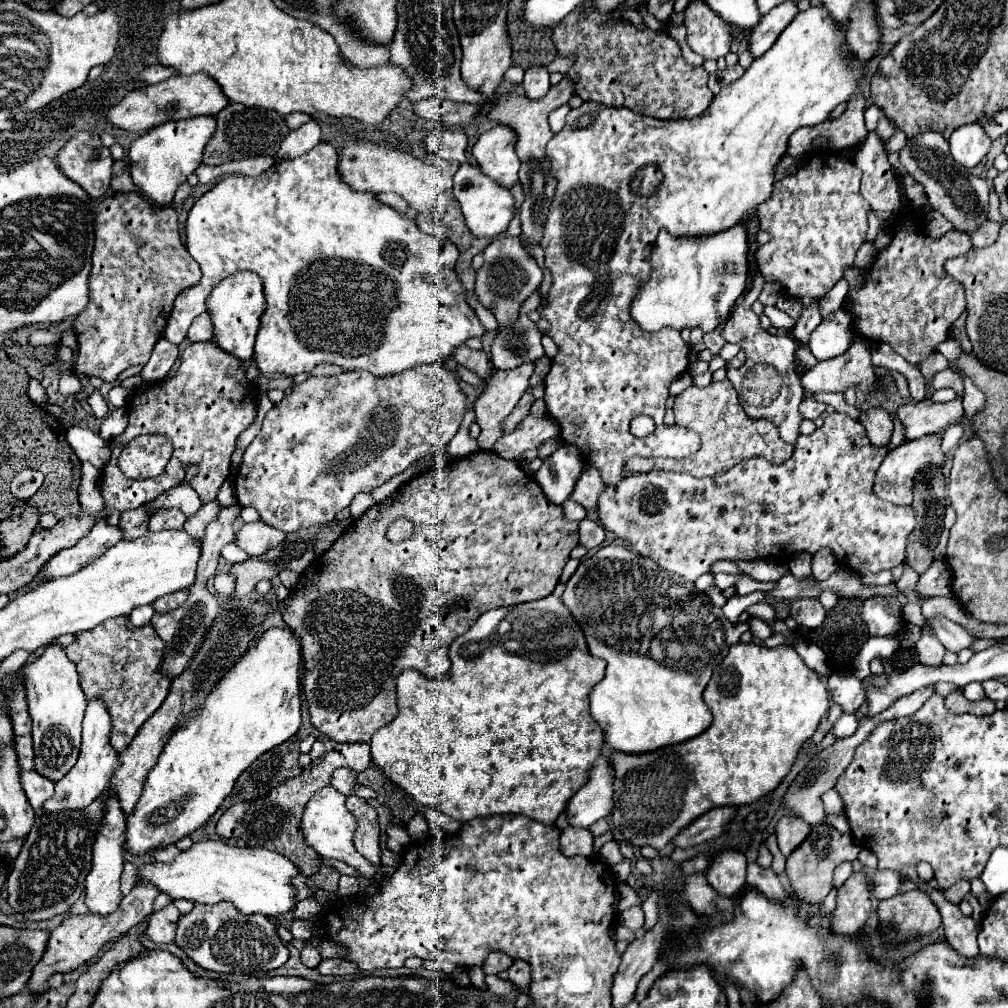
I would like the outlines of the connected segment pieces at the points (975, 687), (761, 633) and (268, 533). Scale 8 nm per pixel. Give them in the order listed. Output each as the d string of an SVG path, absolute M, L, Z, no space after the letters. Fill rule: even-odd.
M971 682L971 684L967 684L967 686L963 688L963 694L965 694L967 700L981 700L981 698L985 698L985 692L983 692L983 688L981 688L981 682Z
M757 616L749 618L749 630L751 630L753 636L757 636L761 640L765 640L765 638L769 638L773 634L773 628L763 618L757 618Z
M265 522L243 524L241 530L235 532L235 544L245 550L249 556L259 556L283 542L285 534L267 526Z

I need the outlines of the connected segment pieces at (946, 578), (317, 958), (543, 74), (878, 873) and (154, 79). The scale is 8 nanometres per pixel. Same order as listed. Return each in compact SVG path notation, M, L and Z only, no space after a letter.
M935 560L935 564L923 572L915 584L915 592L923 598L933 596L951 596L951 570L945 560Z
M307 946L305 950L301 950L301 960L307 968L317 968L321 962L321 954L315 946Z
M533 66L525 72L525 80L523 80L523 88L525 88L525 94L531 98L531 100L539 100L547 94L549 90L549 72L547 68L543 66Z
M875 870L875 874L869 876L869 884L871 884L873 894L879 900L883 900L883 898L891 898L899 894L901 878L899 878L899 872L895 870Z
M151 66L151 68L145 68L141 74L139 74L139 80L147 82L147 84L157 84L161 80L167 80L169 76L173 76L175 72L171 68L163 68L163 66Z

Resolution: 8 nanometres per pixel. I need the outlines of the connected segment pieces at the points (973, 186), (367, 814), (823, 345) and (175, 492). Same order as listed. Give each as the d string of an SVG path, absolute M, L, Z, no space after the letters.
M925 132L909 138L899 150L899 162L923 186L933 210L941 212L949 222L953 222L955 230L973 234L985 222L989 194L987 180L973 176L967 168L957 166L949 154L949 142L939 132Z
M349 796L347 798L347 810L355 816L357 820L357 830L355 830L355 848L373 864L381 864L379 854L379 824L377 824L377 812L373 806L359 798L359 796Z
M845 308L833 312L809 336L809 350L815 358L835 358L851 344L851 316Z
M185 482L163 492L163 496L157 496L155 500L151 500L151 504L143 504L143 508L147 508L149 516L153 516L153 512L171 510L171 508L179 508L185 516L193 516L201 508L201 500L197 492Z

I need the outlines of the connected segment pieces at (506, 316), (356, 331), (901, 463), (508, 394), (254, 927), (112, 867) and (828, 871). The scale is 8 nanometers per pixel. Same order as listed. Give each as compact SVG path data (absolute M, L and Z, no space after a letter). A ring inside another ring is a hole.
M509 236L507 240L493 240L485 248L483 258L485 260L483 266L477 270L477 282L475 282L477 300L495 314L501 328L509 328L517 320L523 300L527 300L539 288L543 272L537 266L535 258L521 246L521 240L513 236Z
M325 142L317 144L313 150L301 154L293 160L277 162L275 166L271 166L269 170L265 170L257 178L233 174L233 176L225 176L223 180L219 180L211 190L207 190L201 198L197 198L193 208L189 210L189 216L185 222L185 238L187 238L185 246L187 246L189 254L199 262L203 278L197 286L183 290L175 298L175 304L173 304L171 316L167 320L167 328L163 332L163 338L167 338L173 344L181 344L185 340L187 328L191 326L195 316L199 316L205 310L205 298L209 296L213 286L237 270L251 270L261 278L266 300L265 312L261 316L261 326L259 326L257 340L255 340L255 362L257 362L261 374L289 374L289 376L295 376L301 372L309 374L317 364L327 362L327 364L337 364L347 372L365 368L365 370L373 372L375 376L391 376L391 374L403 372L407 368L413 368L417 364L431 364L431 362L441 360L441 358L445 360L447 356L453 354L453 348L465 344L467 338L485 334L483 324L479 322L475 312L465 302L465 290L463 290L461 280L457 278L457 272L455 272L455 262L459 258L457 246L453 242L449 242L447 238L435 238L435 236L421 232L411 216L399 214L397 210L381 204L375 194L351 190L339 178L335 146L325 144Z
M941 434L923 436L917 440L905 440L895 450L887 452L883 458L877 478L875 478L875 494L883 500L889 500L893 504L911 504L913 502L913 478L921 470L923 464L929 464L929 468L943 468L947 464L949 456L941 450Z
M521 364L519 368L511 368L511 370L503 370L503 372L495 370L491 380L485 380L485 388L481 390L481 396L475 400L475 406L473 406L477 422L483 428L481 436L477 438L477 442L483 450L491 450L493 444L497 442L497 438L501 436L501 420L505 420L509 416L509 412L519 402L521 394L527 390L531 374L533 374L533 364Z
M195 904L191 914L179 918L175 944L201 968L213 972L233 972L247 976L261 976L269 970L283 966L289 958L289 950L277 934L277 926L269 916L243 916L233 904L203 906Z
M111 796L111 800L107 800L103 824L99 826L99 834L95 838L95 844L93 844L93 868L85 878L85 886L87 886L85 904L87 904L91 914L107 916L107 914L115 912L123 900L123 894L119 888L119 878L121 878L123 864L125 864L123 844L125 844L125 814L119 806L117 796Z
M821 824L817 828L811 830L811 834L807 836L807 840L795 850L791 852L791 856L787 858L787 876L791 880L791 886L797 894L797 898L801 902L807 904L821 904L825 900L825 896L829 894L831 880L833 880L833 870L845 862L845 860L855 860L861 852L861 844L851 836L851 834L839 834L833 826Z

